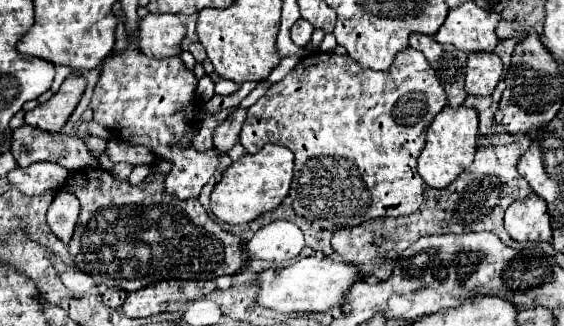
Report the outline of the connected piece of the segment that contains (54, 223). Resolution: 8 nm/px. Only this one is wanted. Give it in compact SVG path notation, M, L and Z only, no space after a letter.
M66 186L62 190L58 190L58 194L54 196L54 200L52 200L50 208L48 208L46 220L48 220L50 230L66 244L72 238L72 230L74 230L78 212L80 212L78 198L72 192L68 192Z

